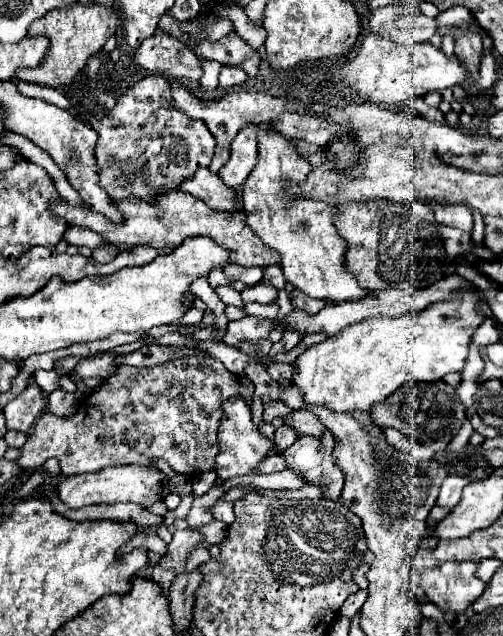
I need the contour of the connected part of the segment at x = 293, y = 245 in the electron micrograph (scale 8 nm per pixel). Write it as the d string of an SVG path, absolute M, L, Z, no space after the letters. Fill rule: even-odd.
M259 124L257 140L259 162L243 184L243 210L247 212L247 224L253 232L267 246L279 252L279 266L285 282L309 298L319 298L325 302L353 302L375 296L375 292L369 292L357 284L357 276L351 274L345 264L347 244L337 236L337 228L333 224L337 206L285 192L285 184L303 184L311 172L311 164L297 152L295 142L267 124Z

